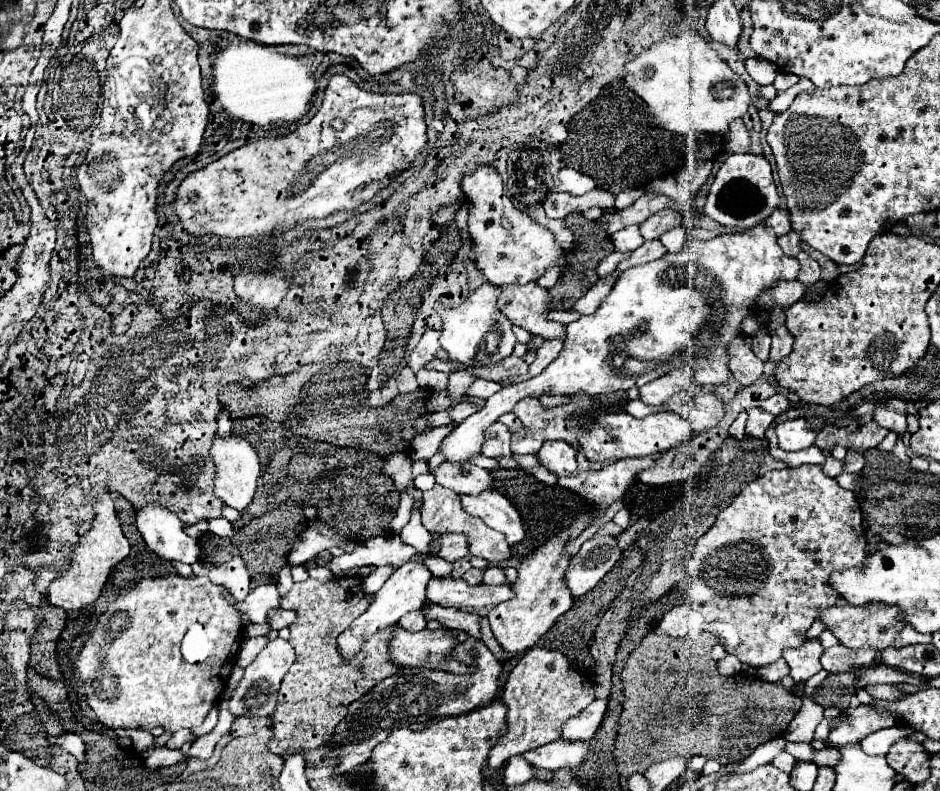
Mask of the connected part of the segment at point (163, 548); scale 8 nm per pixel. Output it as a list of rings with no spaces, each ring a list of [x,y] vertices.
[[[158,502],[144,504],[136,510],[136,526],[146,540],[148,548],[166,560],[180,560],[194,564],[200,554],[200,546],[194,538],[184,534],[184,524],[176,514],[160,506]]]

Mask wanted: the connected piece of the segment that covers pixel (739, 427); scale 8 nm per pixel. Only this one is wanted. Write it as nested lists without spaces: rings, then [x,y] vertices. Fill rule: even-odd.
[[[746,412],[740,414],[740,416],[734,420],[734,424],[730,426],[730,436],[732,436],[736,442],[740,442],[740,440],[744,438],[744,426],[746,426]]]

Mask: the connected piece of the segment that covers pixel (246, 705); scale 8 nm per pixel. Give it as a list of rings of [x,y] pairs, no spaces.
[[[282,638],[270,640],[266,648],[254,658],[254,662],[244,670],[244,678],[240,680],[234,696],[228,702],[230,712],[234,716],[260,716],[260,718],[270,716],[276,708],[276,696],[278,696],[280,682],[292,664],[294,664],[294,648]]]

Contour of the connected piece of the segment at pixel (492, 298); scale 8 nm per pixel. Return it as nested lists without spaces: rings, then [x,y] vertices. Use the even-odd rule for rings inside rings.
[[[484,284],[468,300],[456,308],[438,306],[438,314],[444,318],[444,330],[440,344],[446,350],[448,358],[454,362],[462,362],[466,366],[490,366],[512,354],[516,336],[512,334],[510,320],[496,308],[498,286]]]

